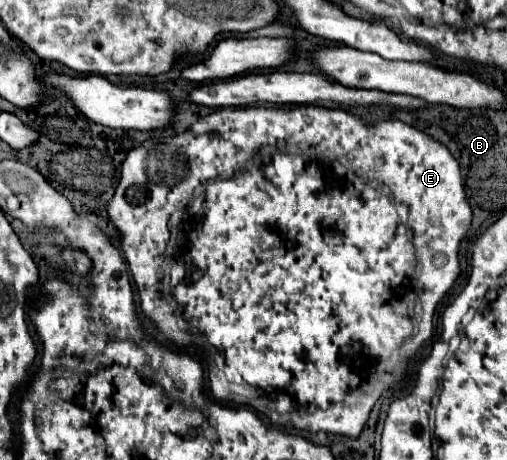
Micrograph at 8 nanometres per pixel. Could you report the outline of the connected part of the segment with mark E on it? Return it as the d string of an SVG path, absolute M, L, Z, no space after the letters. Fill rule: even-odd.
M324 106L222 108L186 128L186 136L184 132L180 132L170 138L148 138L140 146L132 148L122 162L122 176L106 210L110 222L120 232L120 246L130 266L136 288L142 296L142 308L148 308L150 302L170 304L172 298L176 298L172 306L176 312L182 312L182 318L188 326L196 326L194 338L204 336L216 366L226 374L232 384L240 384L252 392L254 398L250 398L250 404L256 404L256 410L266 414L272 424L278 424L282 428L300 428L312 434L326 432L348 438L360 436L376 400L386 390L390 390L393 384L405 379L405 374L400 372L407 368L404 363L408 363L413 358L410 355L415 355L424 342L432 337L436 307L460 276L460 242L464 240L472 224L472 208L466 198L460 164L444 144L396 118L368 124L360 116L350 114L342 108L332 110ZM328 150L336 154L346 154L350 162L358 166L362 176L380 182L386 190L390 190L396 202L382 190L374 188L368 180L360 178L354 170L340 164L340 160L328 160ZM200 184L204 186L204 190L194 192L194 188ZM182 208L188 210L188 214L184 214ZM184 298L192 302L192 306L184 306L184 310L180 310L180 300Z

